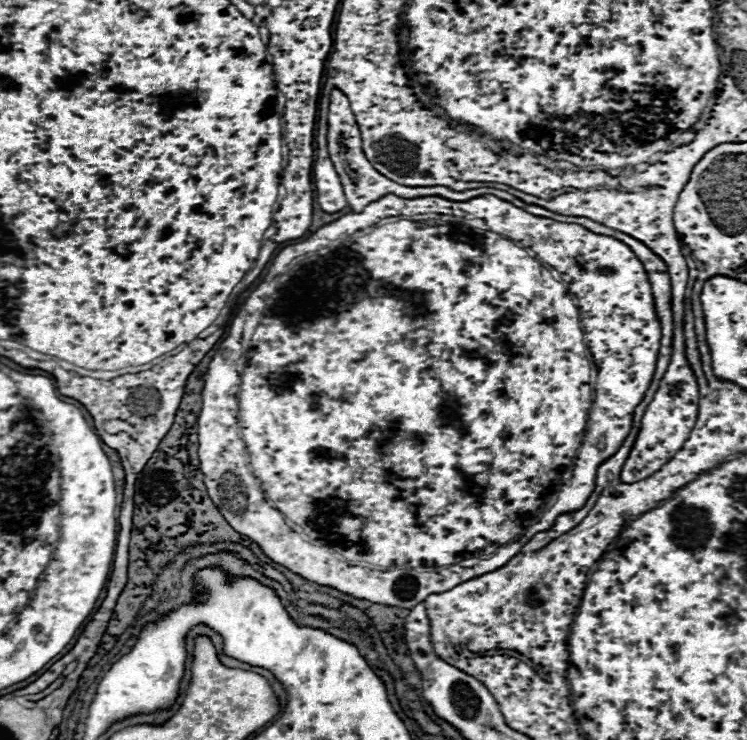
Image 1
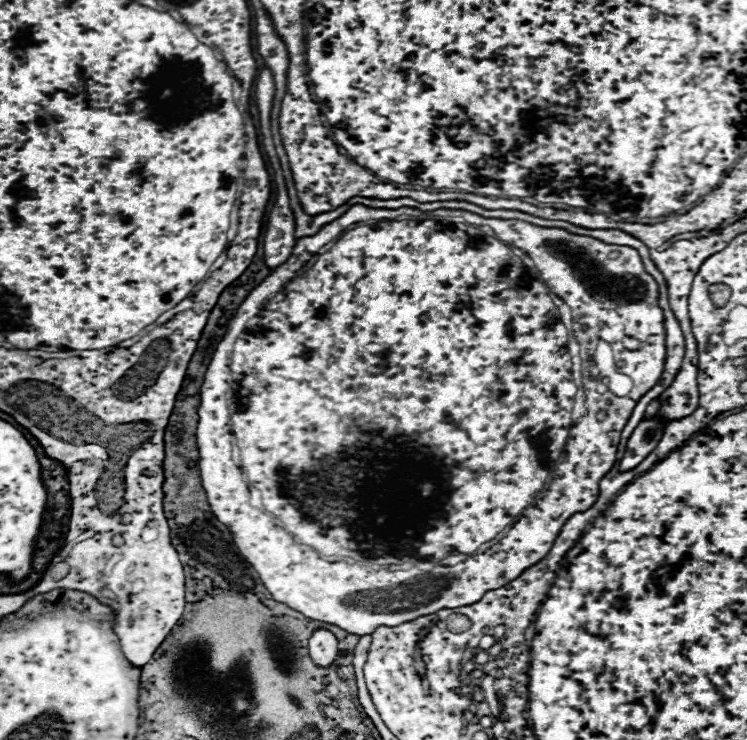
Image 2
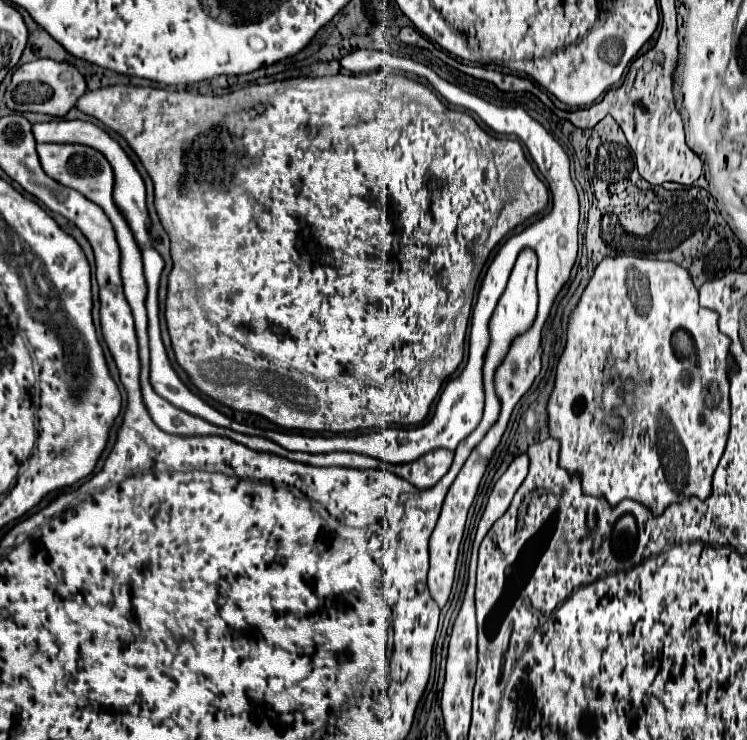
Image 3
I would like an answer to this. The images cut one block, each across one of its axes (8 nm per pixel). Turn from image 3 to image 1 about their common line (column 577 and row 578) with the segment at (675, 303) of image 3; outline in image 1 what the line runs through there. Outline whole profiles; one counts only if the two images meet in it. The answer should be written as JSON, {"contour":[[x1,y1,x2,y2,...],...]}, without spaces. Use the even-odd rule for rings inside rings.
{"contour":[[388,194,388,196,384,196,384,198,382,198,382,200,376,200,376,202,372,202,372,204,368,204,368,206,366,206,366,210,364,210,364,212,360,212,360,214,354,214,354,212,352,212,352,214,346,214,346,216,342,216,342,218,338,218,338,220,336,220,336,222,330,222,330,224,326,224,326,226,322,226,322,228,318,228,318,230,316,230,316,232,314,232,314,234,312,234,312,236,310,236,310,238,308,238,308,240,304,240,304,242,300,242,300,243,297,243,297,244,296,244,296,246,287,246,287,247,285,247,285,248,284,248,284,250,281,250,281,251,280,251,280,252,279,252,279,253,278,253,278,254,277,254,277,255,276,255,276,256,275,256,275,257,274,257,274,259,273,259,273,262,272,262,272,264,271,264,271,266,270,266,270,270,269,270,269,272,271,272,271,274,273,274,273,275,280,275,280,276,276,276,276,284,272,284,272,282,270,282,270,286,274,286,274,292,272,292,272,294,270,294,270,292,268,292,268,290,264,290,264,292,252,292,252,294,250,294,250,298,248,298,248,300,246,300,246,302,244,302,244,308,242,308,242,312,244,312,244,314,246,314,246,316,248,316,248,318,252,318,252,322,254,322,254,324,252,324,252,326,254,326,254,330,252,330,252,338,250,338,250,340,248,340,248,338,244,338,244,336,246,336,246,324,244,324,244,314,240,314,240,316,236,316,236,318,234,318,234,324,232,324,232,328,230,328,230,334,228,334,228,338,226,338,226,340,224,340,224,342,222,342,222,346,220,346,220,350,218,350,218,352,216,352,216,356,214,356,214,358,212,358,212,362,210,362,210,366,208,366,208,372,206,372,206,376,204,376,204,392,202,392,202,412,200,412,200,416,198,416,198,426,200,426,200,428,198,428,198,444,200,444,200,446,198,446,198,458,200,458,200,468,202,468,202,474,204,474,204,482,206,482,206,488,208,488,208,494,210,494,210,498,212,498,212,502,214,502,214,504,216,504,216,506,218,506,218,510,220,510,220,514,222,514,222,516,224,516,224,518,226,518,226,520,228,520,228,524,230,524,230,526,232,526,232,528,234,528,234,530,238,530,238,532,242,532,242,534,246,534,246,536,250,536,250,538,252,538,252,540,254,540,254,542,256,542,256,544,258,544,258,546,260,546,260,548,262,548,262,552,264,552,264,554,266,554,266,556,270,556,270,558,272,558,272,560,274,560,274,562,278,562,278,564,284,564,284,566,286,566,286,568,288,568,288,570,292,570,292,572,296,572,296,574,300,574,300,576,302,576,302,578,306,578,306,580,312,580,312,582,318,582,318,584,324,584,324,586,332,586,332,588,336,588,336,590,340,590,340,592,346,592,346,594,352,594,352,596,356,596,356,598,366,598,366,600,370,600,370,602,378,602,378,604,390,604,390,606,400,606,400,608,414,608,414,606,416,606,416,604,420,604,420,602,424,602,424,600,426,600,426,598,428,598,428,596,430,596,430,594,432,594,432,592,444,592,444,590,450,590,450,588,452,588,452,586,456,586,456,584,462,584,462,582,466,582,466,580,472,580,472,578,478,578,478,576,482,576,482,574,487,574,487,573,491,573,491,572,494,572,494,571,496,571,496,570,498,570,498,569,499,569,499,568,501,568,501,567,502,567,502,566,504,566,504,565,505,565,505,564,506,564,506,562,508,562,508,561,509,561,509,559,511,559,511,558,512,558,512,557,513,557,513,556,514,556,514,555,515,555,515,554,516,554,516,553,517,553,517,552,518,552,518,551,519,551,519,550,520,550,520,549,521,549,521,548,522,548,522,547,523,547,523,546,524,546,524,545,525,545,525,544,526,544,526,543,527,543,527,542,528,542,528,540,529,540,529,539,530,539,530,538,531,538,531,537,532,537,532,536,533,536,533,535,535,535,535,534,538,534,538,532,542,532,542,530,546,530,546,528,548,528,548,526,550,526,550,524,552,524,552,520,554,520,554,518,556,518,556,516,558,516,558,514,560,514,560,512,568,512,568,510,576,510,576,508,580,508,580,506,582,506,582,504,584,504,584,500,586,500,586,498,588,498,588,494,590,494,590,492,592,492,592,488,594,488,594,476,596,476,596,466,598,466,598,462,602,462,602,460,604,460,604,458,606,458,606,456,610,456,610,454,612,454,612,452,614,452,614,450,616,450,616,448,618,448,618,444,620,444,620,442,622,442,622,440,624,440,624,436,626,436,626,434,628,434,628,430,630,430,630,422,632,422,632,414,634,414,634,408,636,408,636,406,638,406,638,402,640,402,640,400,642,400,642,398,644,398,644,392,646,392,646,388,648,388,648,384,650,384,650,380,652,380,652,374,654,374,654,368,656,368,656,356,658,356,658,346,660,346,660,344,658,344,658,338,660,338,660,326,658,326,658,322,656,322,656,318,654,318,654,308,652,308,652,290,650,290,650,282,648,282,648,276,646,276,646,272,644,272,644,268,642,268,642,264,640,264,640,260,638,260,638,258,636,258,636,254,634,254,634,252,632,252,632,250,630,250,630,248,628,248,628,246,624,246,624,244,622,244,622,242,618,242,618,240,616,240,616,238,610,238,610,236,600,236,600,234,594,234,594,232,590,232,590,230,586,230,586,228,582,228,582,226,578,226,578,224,566,224,566,222,556,222,556,220,550,220,550,218,536,218,536,216,532,216,532,214,528,214,528,212,524,212,524,210,520,210,520,208,516,208,516,206,512,206,512,204,510,204,510,206,508,206,508,202,504,202,504,204,502,204,502,202,504,202,504,200,500,200,500,198,496,198,496,196,490,196,490,194,486,194,486,196,480,196,480,198,472,198,472,200,468,200,468,202,450,202,450,200,444,200,444,198,438,198,438,196,428,196,428,198,398,198,398,196,394,196,394,194],[424,212,432,212,432,213,437,213,437,214,440,214,440,215,450,215,450,216,460,216,460,218,468,218,468,220,474,220,474,218,480,218,480,220,484,220,484,224,488,224,488,228,492,228,492,230,500,230,500,232,498,232,498,236,496,236,496,232,494,232,494,234,492,234,492,232,486,232,486,238,476,238,476,236,472,236,472,234,468,234,468,232,462,232,462,230,460,230,460,228,454,228,454,226,450,226,450,224,444,224,444,222,436,222,436,220,422,220,422,222,410,222,410,220,398,220,398,222,390,222,390,224,384,224,384,226,380,226,380,228,374,228,374,224,378,224,378,222,380,222,380,220,382,220,382,218,388,218,388,216,404,216,404,214,424,214],[368,228,374,228,374,230,370,230,370,232,368,232,368,234,366,234,366,236,358,236,358,238,348,238,348,236,352,236,352,234,354,234,354,232,364,232,364,230,368,230],[514,240,520,240,520,242,522,242,522,244,524,244,524,246,530,246,530,250,532,250,532,252,534,252,534,256,536,256,536,258,532,258,532,256,528,256,528,252,526,252,526,250,524,250,524,248,520,248,520,246,516,246,516,244,514,244],[538,256,540,256,540,260,544,260,544,264,548,264,548,266,550,266,550,268,554,268,554,270,556,270,556,272,558,272,558,274,560,274,560,276,562,276,562,282,564,282,564,284,568,284,568,288,564,288,564,286,562,286,562,284,560,284,560,282,558,282,558,280,556,280,556,278,554,278,554,276,552,276,552,274,550,274,550,270,546,270,546,268,544,268,544,266,542,266,542,264,538,264],[292,258,296,258,296,260,294,260,294,264,298,264,298,266,288,266,288,270,286,270,286,272,284,272,284,266,286,266,286,265,288,265,288,264,290,264,290,260,292,260],[518,374,524,374,524,378,520,378,520,394,518,394,518,392,516,392,516,390,518,390,518,388,516,388,516,384,518,384,518,378,516,378,516,376,518,376],[288,520,292,520,292,522,294,522,294,524,298,524,298,526,300,526,300,528,302,528,302,530,304,530,304,534,306,534,306,536,308,536,308,538,310,538,310,540,320,540,320,542,322,542,322,544,324,544,324,546,328,546,328,548,330,548,330,550,334,550,334,552,340,552,340,554,342,554,342,556,346,556,346,558,348,558,348,560,366,560,366,562,370,562,370,564,380,564,380,566,386,566,386,568,390,568,390,569,384,569,384,570,381,570,381,569,375,569,375,570,374,570,374,569,371,569,371,568,368,568,368,567,361,567,361,566,352,566,352,565,351,565,351,564,350,564,350,563,349,563,349,562,348,562,348,561,346,561,346,560,343,560,343,561,340,561,340,560,336,560,336,555,335,555,335,557,334,557,334,558,333,558,333,556,332,556,332,554,331,554,331,553,329,553,329,549,326,549,326,548,322,548,322,546,321,546,321,547,320,547,320,546,318,546,318,545,315,545,315,544,314,544,314,543,312,543,312,542,311,542,311,541,308,541,308,540,307,540,307,539,304,539,304,536,303,536,303,535,302,535,302,534,300,534,300,532,296,532,296,530,294,530,294,528,292,528,292,526,290,526,290,522,288,522],[526,528,528,528,528,532,525,532,525,533,524,533,524,534,522,534,522,535,521,535,521,536,520,536,520,540,519,540,519,539,518,539,518,540,515,540,515,541,512,541,512,542,510,542,510,543,508,543,508,544,507,544,507,545,506,545,506,548,500,548,500,546,504,546,504,544,506,544,506,542,508,542,508,540,510,540,510,538,514,538,514,536,516,536,516,534,520,534,520,532,524,532,524,530,526,530],[498,548,500,548,500,550,504,550,504,554,500,554,500,556,497,556,497,554,495,554,495,555,494,555,494,556,493,556,493,557,492,557,492,558,490,558,490,560,487,560,487,559,485,559,485,560,480,560,480,562,478,562,478,564,476,564,476,566,472,566,472,568,462,568,462,566,448,566,448,568,438,568,438,566,446,566,446,564,456,564,456,562,458,562,458,560,456,560,456,558,478,558,478,556,482,556,482,554,494,554,494,552,496,552,496,550,498,550],[392,566,434,566,434,568,438,568,438,569,426,569,426,570,423,570,423,571,420,571,420,572,419,572,419,573,417,573,417,574,412,574,412,572,411,572,411,570,405,570,405,569,400,569,400,568,392,568]]}

